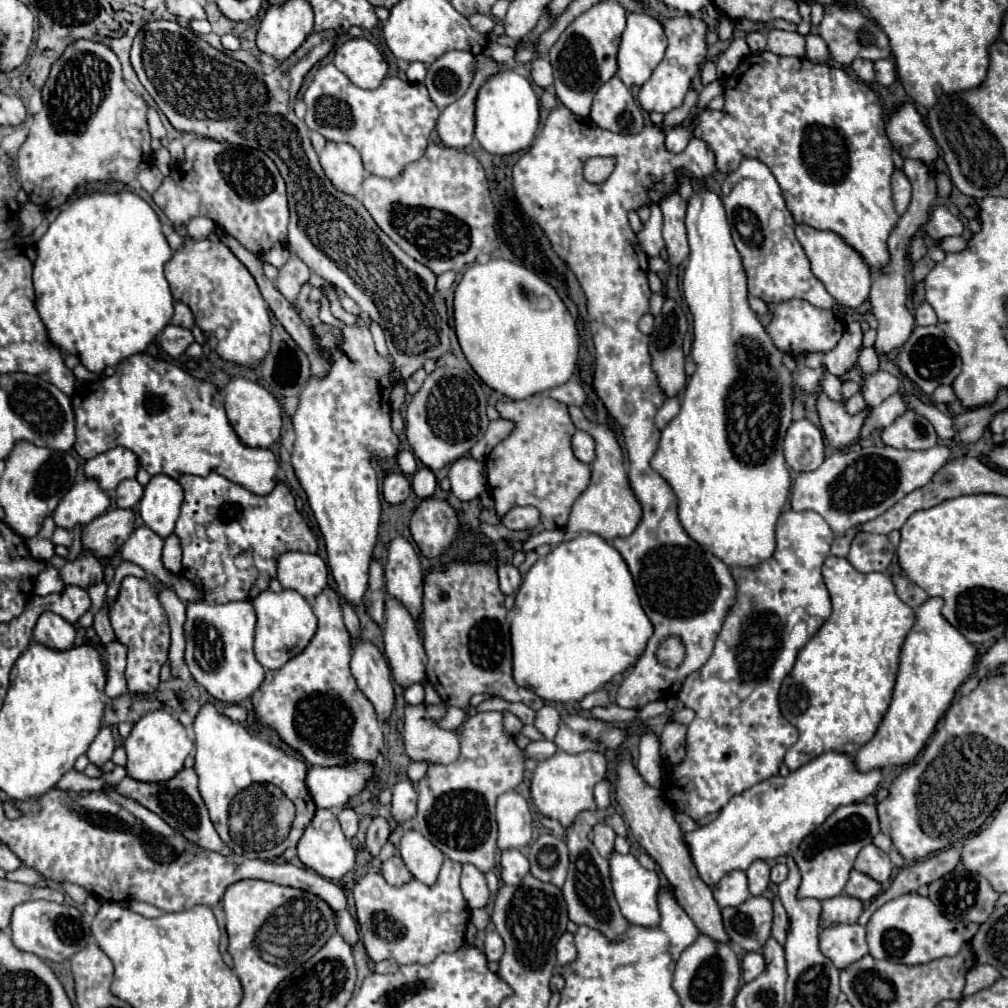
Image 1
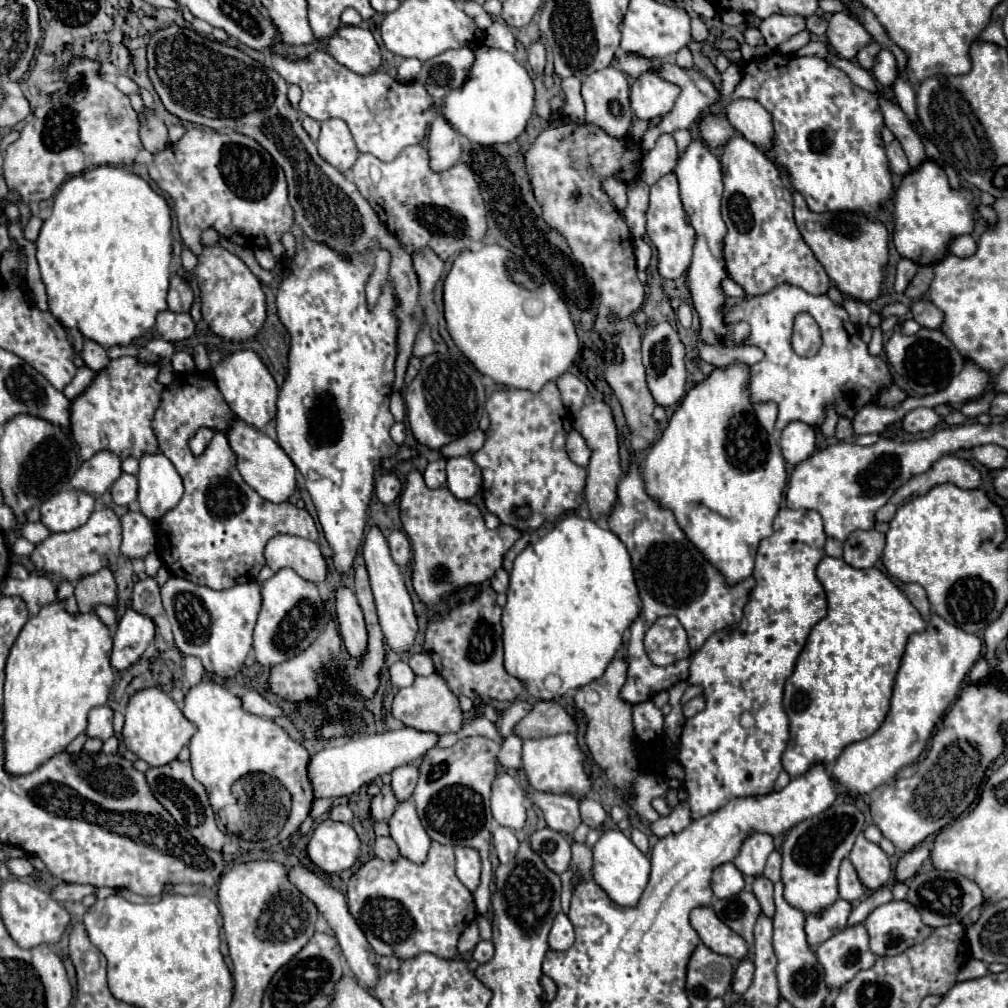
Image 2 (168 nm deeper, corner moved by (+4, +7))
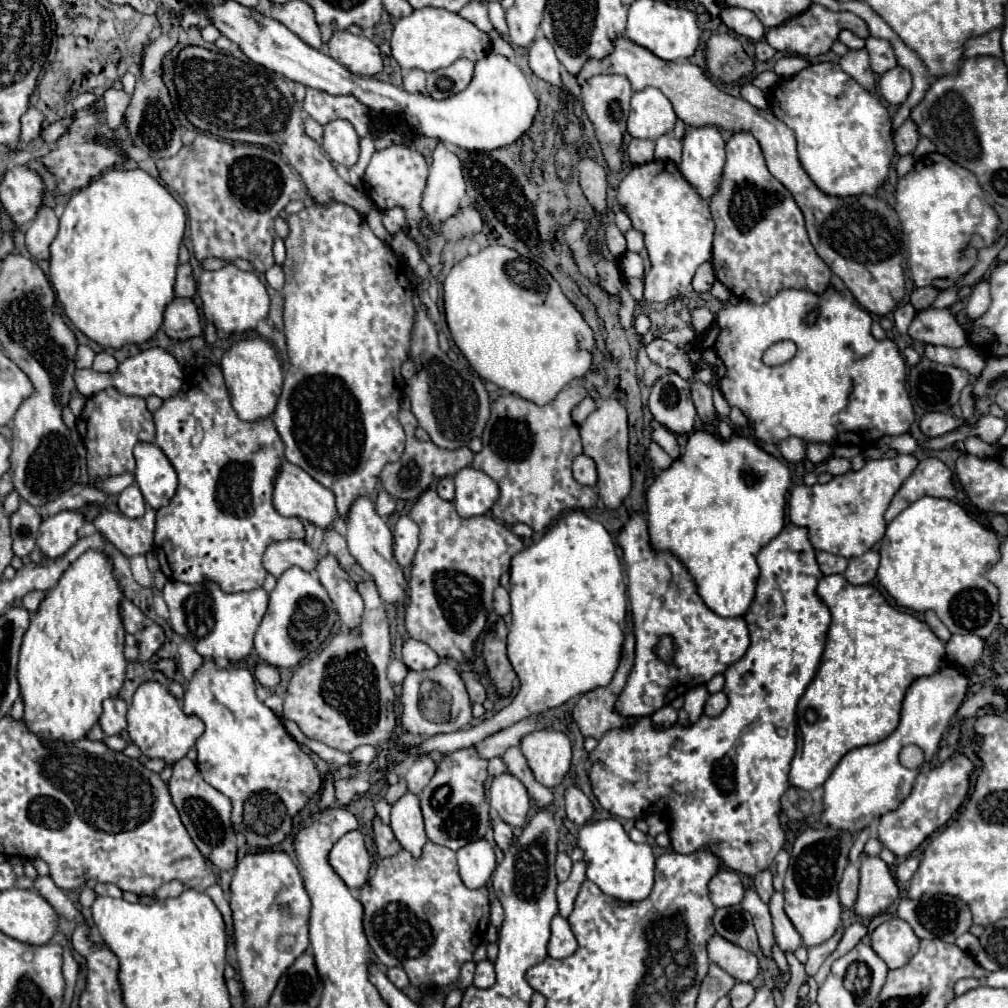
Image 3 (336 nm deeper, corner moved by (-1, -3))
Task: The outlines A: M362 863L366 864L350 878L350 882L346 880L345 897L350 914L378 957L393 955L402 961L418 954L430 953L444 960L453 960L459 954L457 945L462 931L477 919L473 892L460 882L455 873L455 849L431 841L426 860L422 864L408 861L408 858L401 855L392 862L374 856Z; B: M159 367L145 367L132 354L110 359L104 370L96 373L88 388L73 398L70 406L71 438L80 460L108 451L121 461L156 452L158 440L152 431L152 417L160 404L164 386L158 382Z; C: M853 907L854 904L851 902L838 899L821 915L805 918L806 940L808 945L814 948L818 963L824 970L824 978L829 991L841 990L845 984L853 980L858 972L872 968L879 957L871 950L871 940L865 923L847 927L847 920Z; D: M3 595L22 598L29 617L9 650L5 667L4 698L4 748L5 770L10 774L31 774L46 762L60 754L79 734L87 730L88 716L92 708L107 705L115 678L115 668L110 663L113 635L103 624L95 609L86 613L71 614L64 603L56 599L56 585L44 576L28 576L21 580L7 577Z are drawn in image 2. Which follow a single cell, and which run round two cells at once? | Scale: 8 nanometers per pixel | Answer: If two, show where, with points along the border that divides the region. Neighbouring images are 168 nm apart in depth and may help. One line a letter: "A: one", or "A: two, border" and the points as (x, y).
A: one
B: one
C: two, border (846, 927), (837, 930), (814, 948)
D: two, border (55, 599), (46, 603), (33, 615), (29, 615)

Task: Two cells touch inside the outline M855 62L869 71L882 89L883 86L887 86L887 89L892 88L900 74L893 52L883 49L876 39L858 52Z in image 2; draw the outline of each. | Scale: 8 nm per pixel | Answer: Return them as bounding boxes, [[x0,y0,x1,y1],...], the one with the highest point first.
[[855,39,883,72],[870,49,900,89]]

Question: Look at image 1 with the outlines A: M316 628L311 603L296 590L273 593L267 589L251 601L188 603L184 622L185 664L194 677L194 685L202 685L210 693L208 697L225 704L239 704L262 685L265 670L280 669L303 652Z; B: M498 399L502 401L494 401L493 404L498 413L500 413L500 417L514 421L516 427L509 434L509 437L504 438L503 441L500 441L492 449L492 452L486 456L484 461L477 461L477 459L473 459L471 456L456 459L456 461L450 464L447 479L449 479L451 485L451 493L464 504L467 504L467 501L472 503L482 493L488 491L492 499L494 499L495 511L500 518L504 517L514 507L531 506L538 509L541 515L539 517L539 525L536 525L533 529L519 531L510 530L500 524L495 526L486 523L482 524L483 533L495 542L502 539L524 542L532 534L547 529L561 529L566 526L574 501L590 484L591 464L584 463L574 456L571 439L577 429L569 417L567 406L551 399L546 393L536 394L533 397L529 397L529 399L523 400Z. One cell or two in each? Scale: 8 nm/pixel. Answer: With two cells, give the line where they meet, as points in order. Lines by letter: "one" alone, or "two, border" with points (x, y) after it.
A: two, border (251, 601), (255, 612), (252, 650), (257, 662), (264, 670)
B: two, border (484, 461), (486, 488), (488, 490)

